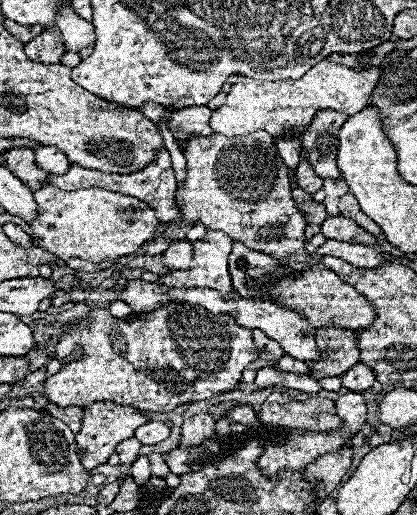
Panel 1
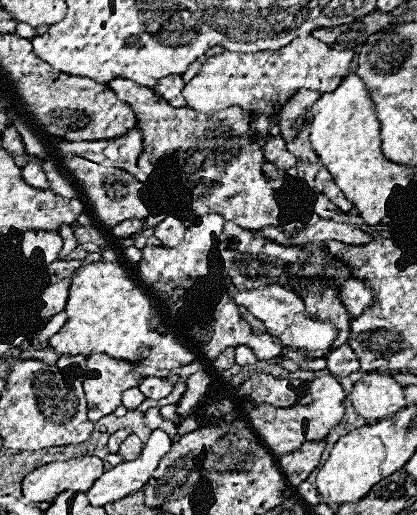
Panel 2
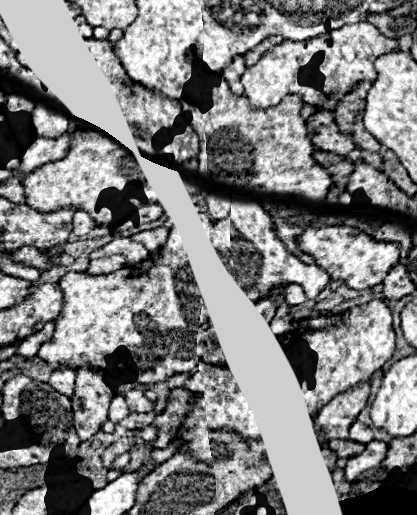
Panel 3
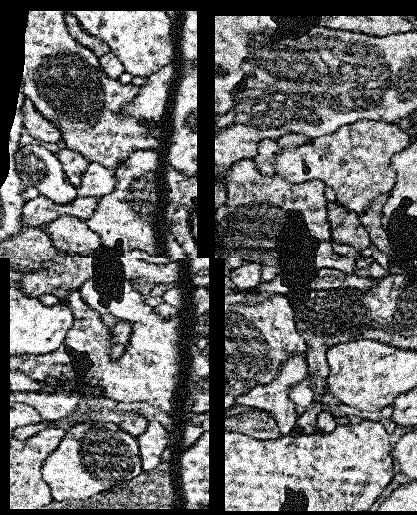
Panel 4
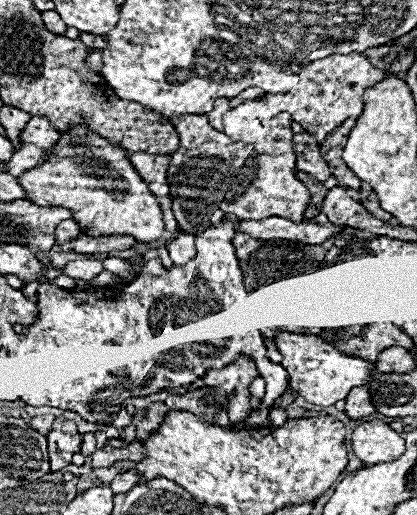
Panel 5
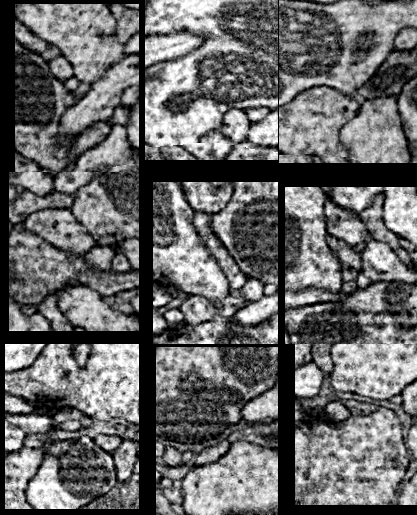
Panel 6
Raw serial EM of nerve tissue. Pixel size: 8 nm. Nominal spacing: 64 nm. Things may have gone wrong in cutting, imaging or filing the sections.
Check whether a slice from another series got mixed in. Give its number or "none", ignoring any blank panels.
none

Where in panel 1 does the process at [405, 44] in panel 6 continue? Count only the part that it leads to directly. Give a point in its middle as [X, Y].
[409, 23]

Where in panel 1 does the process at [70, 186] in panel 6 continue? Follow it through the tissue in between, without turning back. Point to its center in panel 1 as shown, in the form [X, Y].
[50, 158]

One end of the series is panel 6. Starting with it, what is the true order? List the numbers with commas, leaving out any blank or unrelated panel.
6, 4, 5, 3, 2, 1

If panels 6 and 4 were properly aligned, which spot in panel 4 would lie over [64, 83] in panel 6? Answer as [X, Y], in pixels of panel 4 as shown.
[112, 79]

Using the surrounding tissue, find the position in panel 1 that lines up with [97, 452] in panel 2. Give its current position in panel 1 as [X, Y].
[91, 501]

